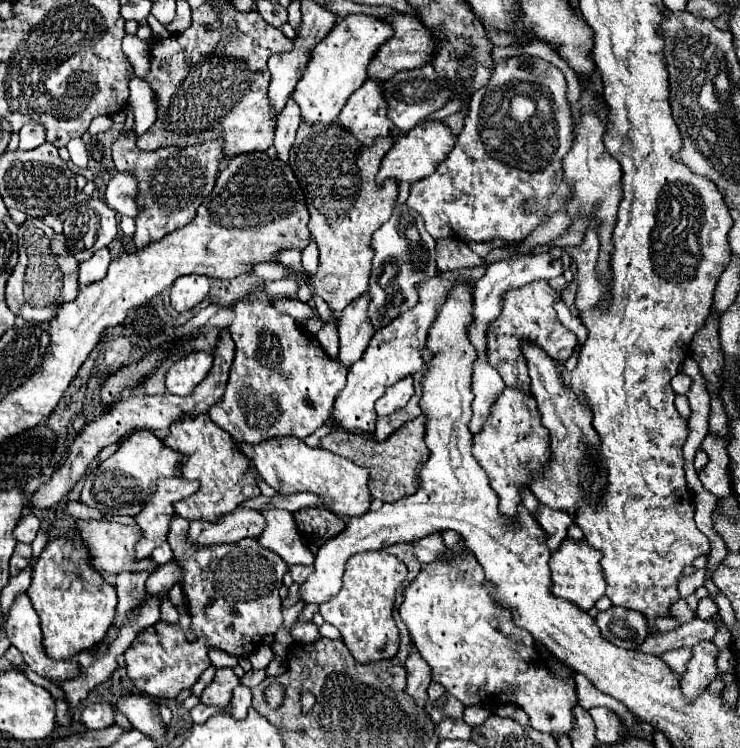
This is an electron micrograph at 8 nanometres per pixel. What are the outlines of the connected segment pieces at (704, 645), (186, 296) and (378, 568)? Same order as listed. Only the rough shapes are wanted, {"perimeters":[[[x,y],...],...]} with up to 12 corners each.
{"perimeters":[[[692,648],[682,694],[690,702],[716,678],[718,648]],[[182,276],[170,288],[172,306],[186,312],[210,288],[206,276]],[[384,550],[346,562],[320,606],[360,664],[396,656],[406,564]]]}

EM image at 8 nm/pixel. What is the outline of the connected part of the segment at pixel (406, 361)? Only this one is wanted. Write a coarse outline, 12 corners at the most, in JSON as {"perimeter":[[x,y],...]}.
{"perimeter":[[450,280],[420,286],[420,300],[374,332],[348,370],[330,420],[372,432],[374,402],[420,372],[428,328]]}

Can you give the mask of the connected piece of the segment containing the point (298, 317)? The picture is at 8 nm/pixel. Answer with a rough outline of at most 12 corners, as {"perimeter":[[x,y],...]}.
{"perimeter":[[280,298],[278,310],[290,314],[296,322],[317,314],[299,299]]}

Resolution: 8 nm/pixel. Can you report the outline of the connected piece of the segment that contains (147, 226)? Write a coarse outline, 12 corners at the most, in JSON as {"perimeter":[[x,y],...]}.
{"perimeter":[[222,142],[112,158],[140,186],[136,248],[194,220],[216,184]]}

